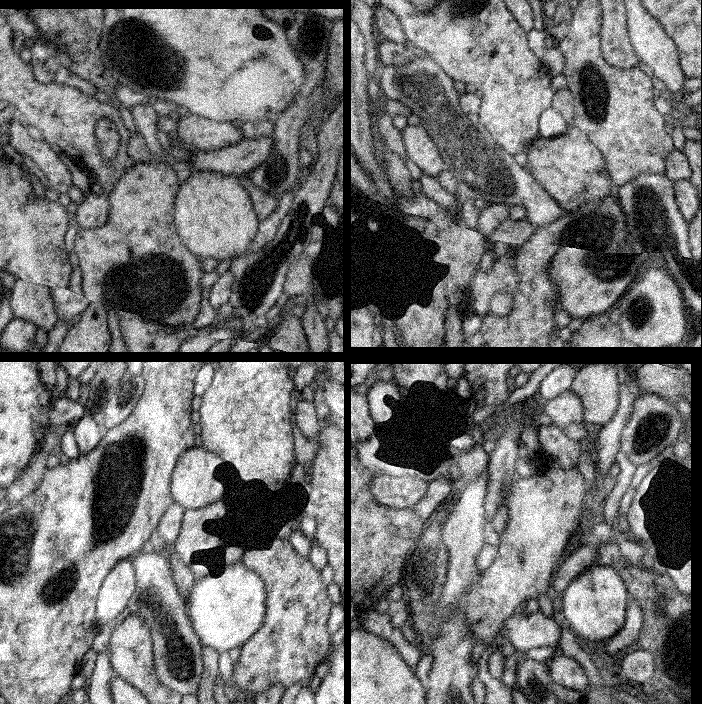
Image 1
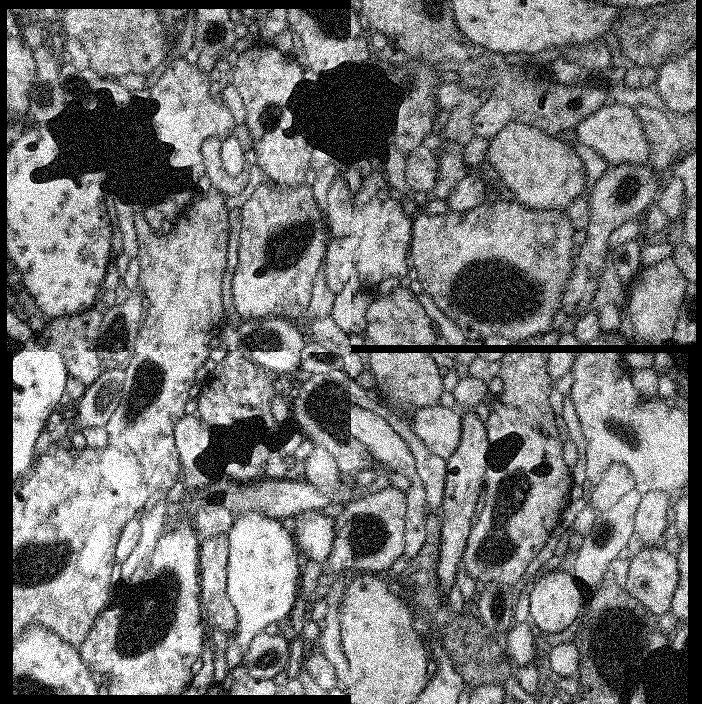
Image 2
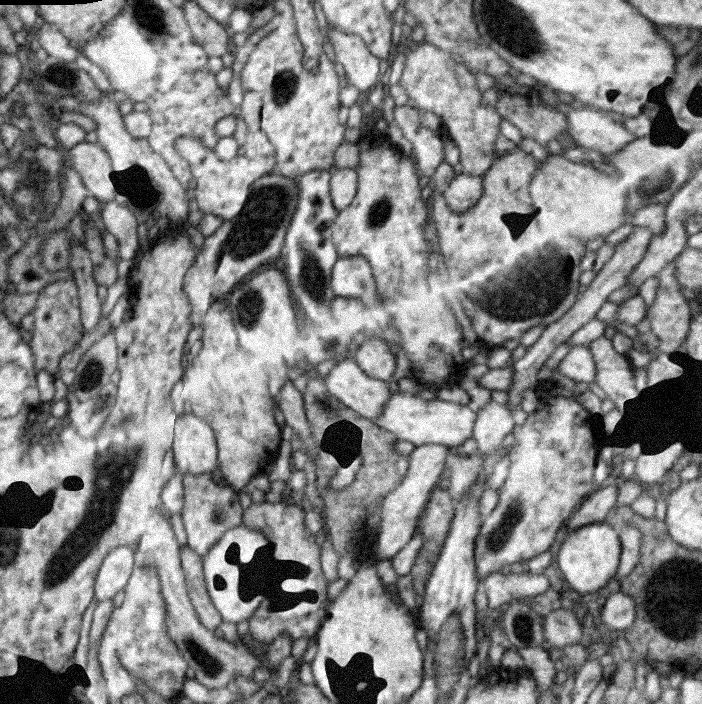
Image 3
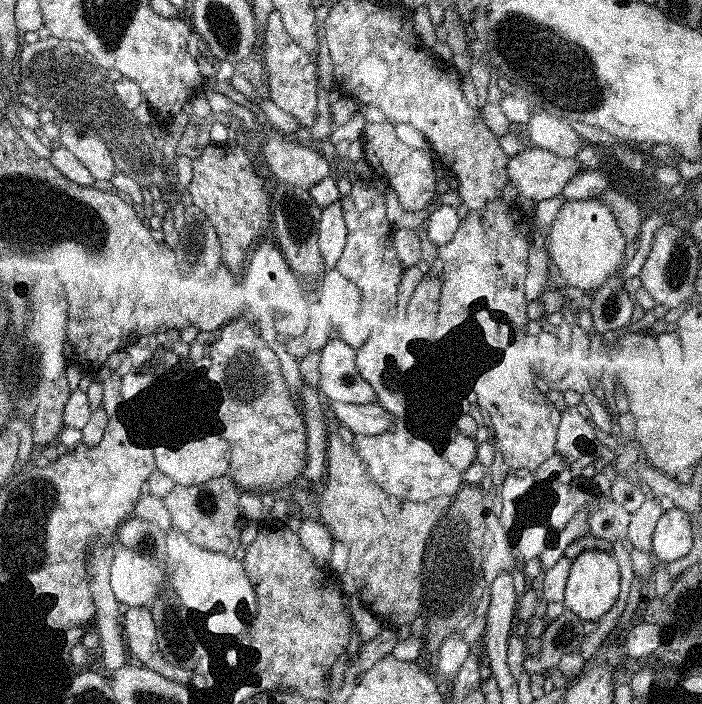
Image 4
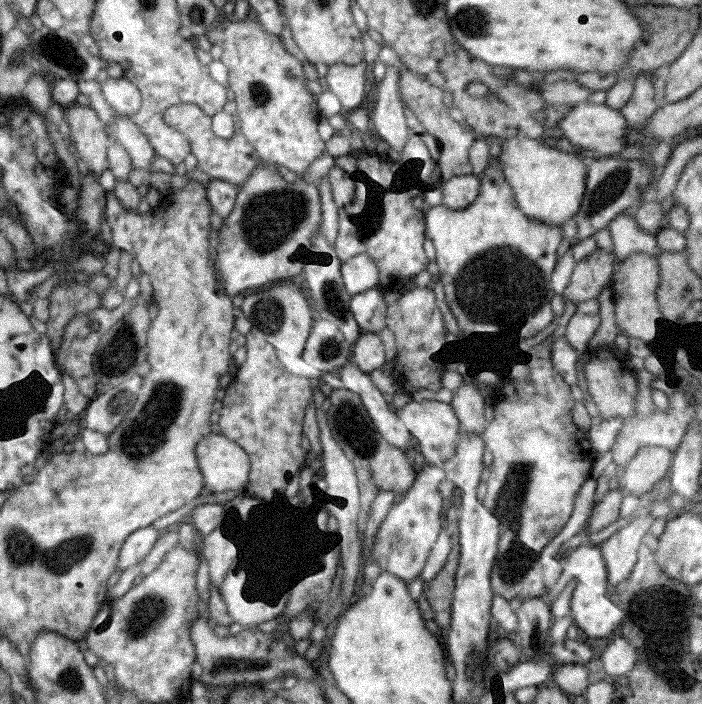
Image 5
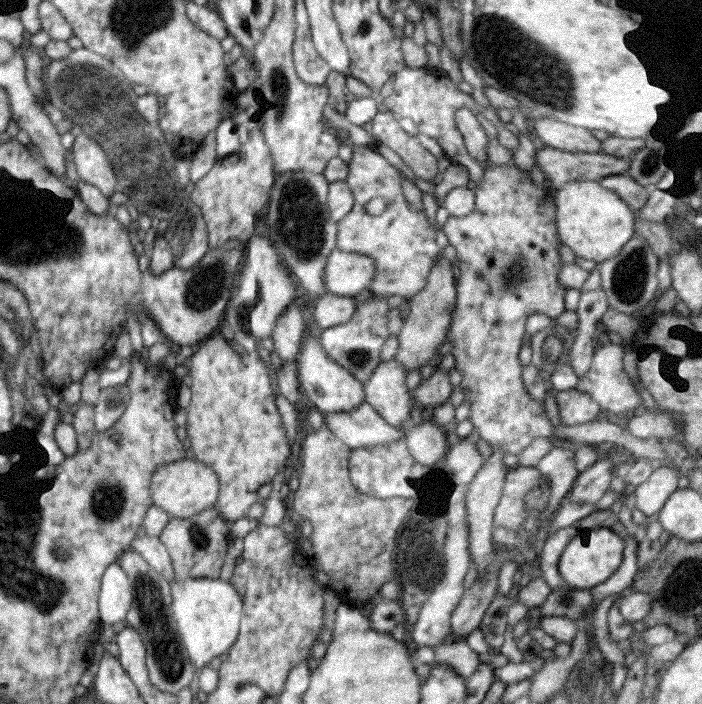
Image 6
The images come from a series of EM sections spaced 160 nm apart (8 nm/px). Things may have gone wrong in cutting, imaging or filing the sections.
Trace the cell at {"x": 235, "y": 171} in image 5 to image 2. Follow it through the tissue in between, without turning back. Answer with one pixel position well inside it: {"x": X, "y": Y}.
{"x": 211, "y": 149}

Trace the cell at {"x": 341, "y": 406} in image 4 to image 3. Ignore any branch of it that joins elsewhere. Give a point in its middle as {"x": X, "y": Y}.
{"x": 427, "y": 423}

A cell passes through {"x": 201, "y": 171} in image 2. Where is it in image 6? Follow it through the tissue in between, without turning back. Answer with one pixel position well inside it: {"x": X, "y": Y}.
{"x": 141, "y": 27}

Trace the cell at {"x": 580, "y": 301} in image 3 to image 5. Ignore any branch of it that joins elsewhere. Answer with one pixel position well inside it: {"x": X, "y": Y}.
{"x": 596, "y": 272}

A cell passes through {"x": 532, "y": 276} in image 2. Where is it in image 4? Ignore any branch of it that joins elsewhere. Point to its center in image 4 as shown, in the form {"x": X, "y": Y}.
{"x": 485, "y": 268}

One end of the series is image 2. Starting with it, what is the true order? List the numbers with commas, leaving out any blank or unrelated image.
2, 5, 3, 1, 6, 4

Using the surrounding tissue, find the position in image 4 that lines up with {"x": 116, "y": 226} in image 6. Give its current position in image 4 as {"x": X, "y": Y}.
{"x": 119, "y": 206}

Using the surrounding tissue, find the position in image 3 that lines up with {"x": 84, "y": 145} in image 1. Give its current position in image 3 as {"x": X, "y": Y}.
{"x": 454, "y": 121}

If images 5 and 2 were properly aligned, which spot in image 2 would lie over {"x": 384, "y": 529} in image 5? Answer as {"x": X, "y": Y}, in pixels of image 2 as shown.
{"x": 355, "y": 526}

